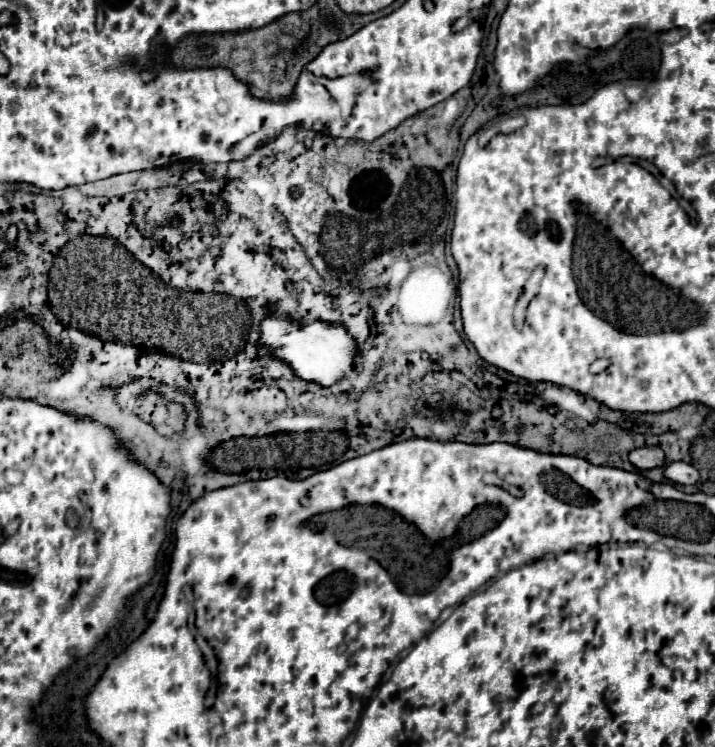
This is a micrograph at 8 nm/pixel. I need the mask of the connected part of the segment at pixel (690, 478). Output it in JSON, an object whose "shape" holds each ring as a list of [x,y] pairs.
{"shape":[[[672,462],[664,466],[664,478],[674,484],[696,484],[698,472],[692,464],[686,462]]]}

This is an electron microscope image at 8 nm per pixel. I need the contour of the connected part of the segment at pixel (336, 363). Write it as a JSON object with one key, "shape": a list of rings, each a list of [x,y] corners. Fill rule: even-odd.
{"shape":[[[270,314],[262,320],[262,336],[258,344],[260,344],[258,346],[260,354],[272,352],[280,360],[288,362],[296,376],[308,382],[318,382],[322,386],[332,386],[346,372],[352,370],[354,340],[338,324],[326,324],[326,322],[302,324],[302,322],[292,322],[282,314]]]}

